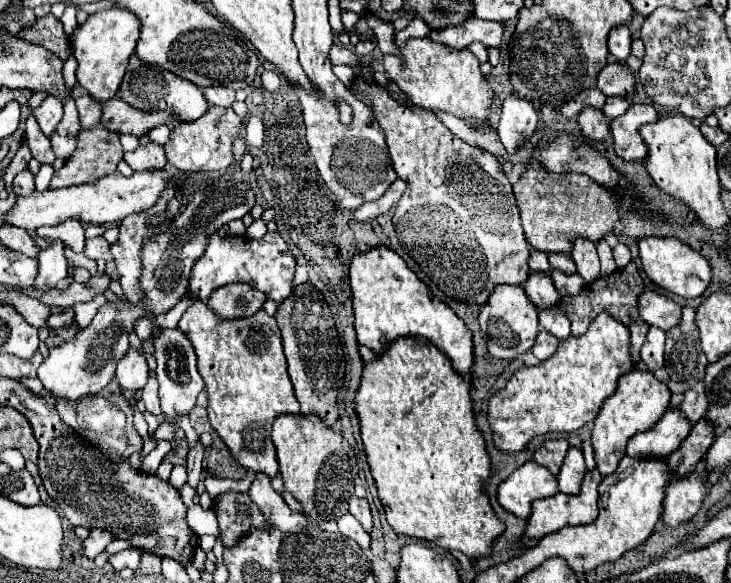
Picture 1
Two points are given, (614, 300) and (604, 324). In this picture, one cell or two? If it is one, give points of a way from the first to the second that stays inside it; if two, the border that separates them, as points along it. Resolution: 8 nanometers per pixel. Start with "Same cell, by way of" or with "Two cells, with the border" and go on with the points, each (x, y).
Two cells, with the border (580, 337), (589, 328), (590, 320), (596, 319), (603, 313), (608, 313), (618, 322), (625, 324), (626, 328), (630, 331), (630, 336)

